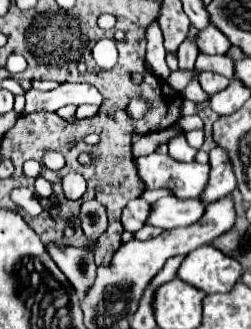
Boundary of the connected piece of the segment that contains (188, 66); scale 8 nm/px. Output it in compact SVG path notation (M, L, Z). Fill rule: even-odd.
M191 26L187 40L179 46L179 70L193 70L193 64L195 64L195 58L197 58L197 48L195 48L195 42L193 42L195 32L197 32L197 28Z

